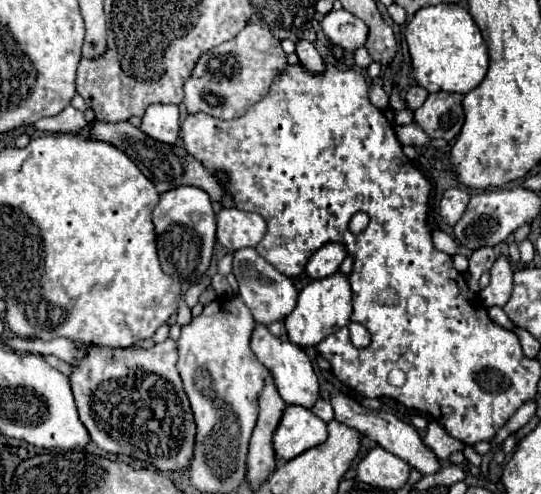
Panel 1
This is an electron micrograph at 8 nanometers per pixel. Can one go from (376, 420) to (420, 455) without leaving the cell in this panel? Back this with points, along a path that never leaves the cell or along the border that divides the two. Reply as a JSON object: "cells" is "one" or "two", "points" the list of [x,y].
{"cells":"one","points":[[391,448]]}

